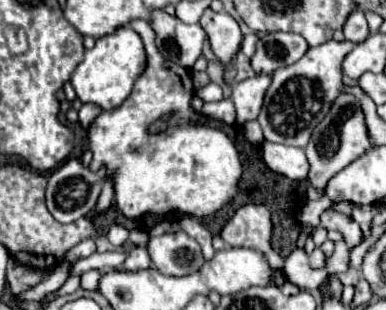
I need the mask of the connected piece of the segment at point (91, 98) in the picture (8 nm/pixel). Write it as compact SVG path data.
M125 25L111 35L99 37L95 47L85 51L83 61L73 71L71 85L81 103L97 105L103 111L113 111L115 107L121 107L121 103L131 95L133 85L143 73L143 69L145 69L145 49L141 37Z

